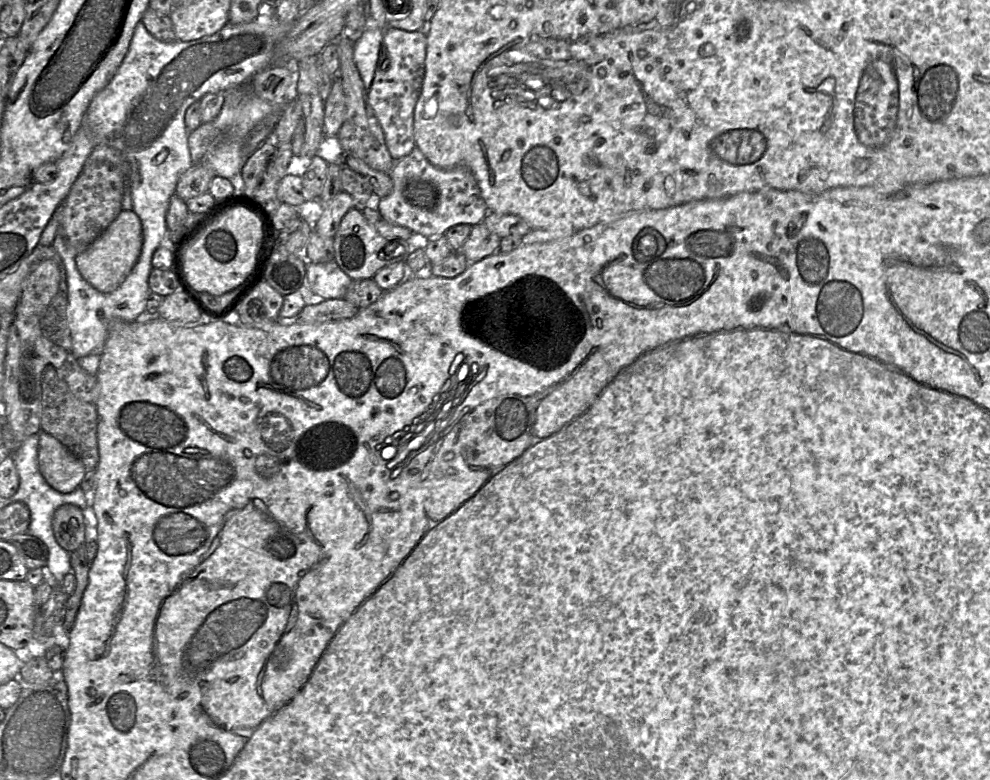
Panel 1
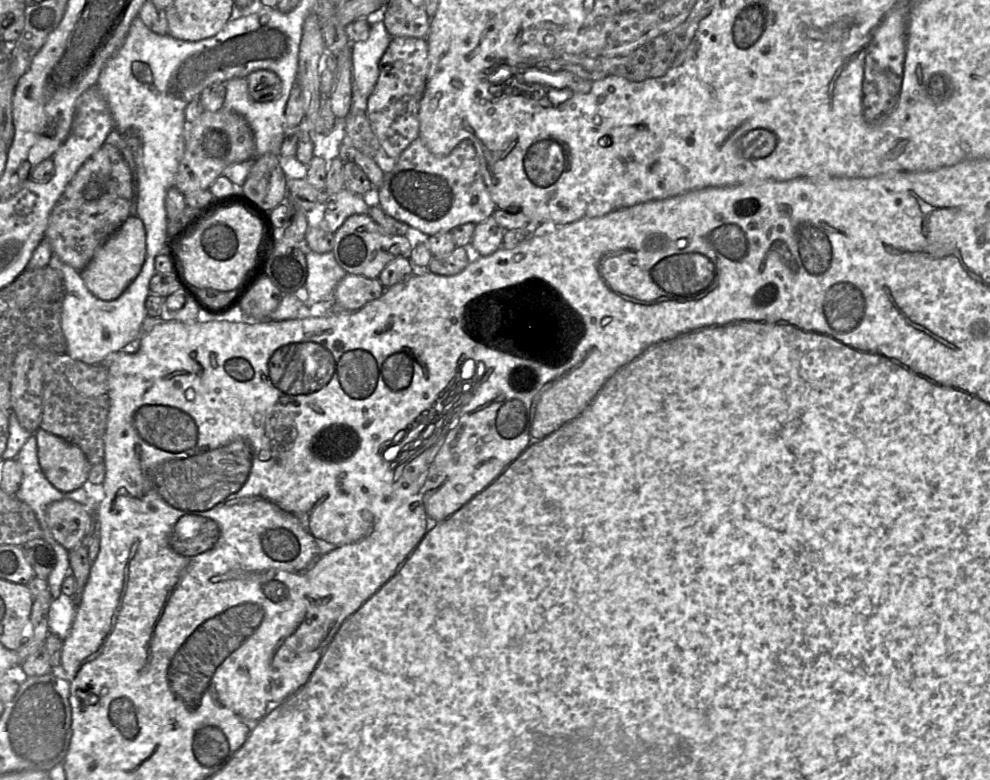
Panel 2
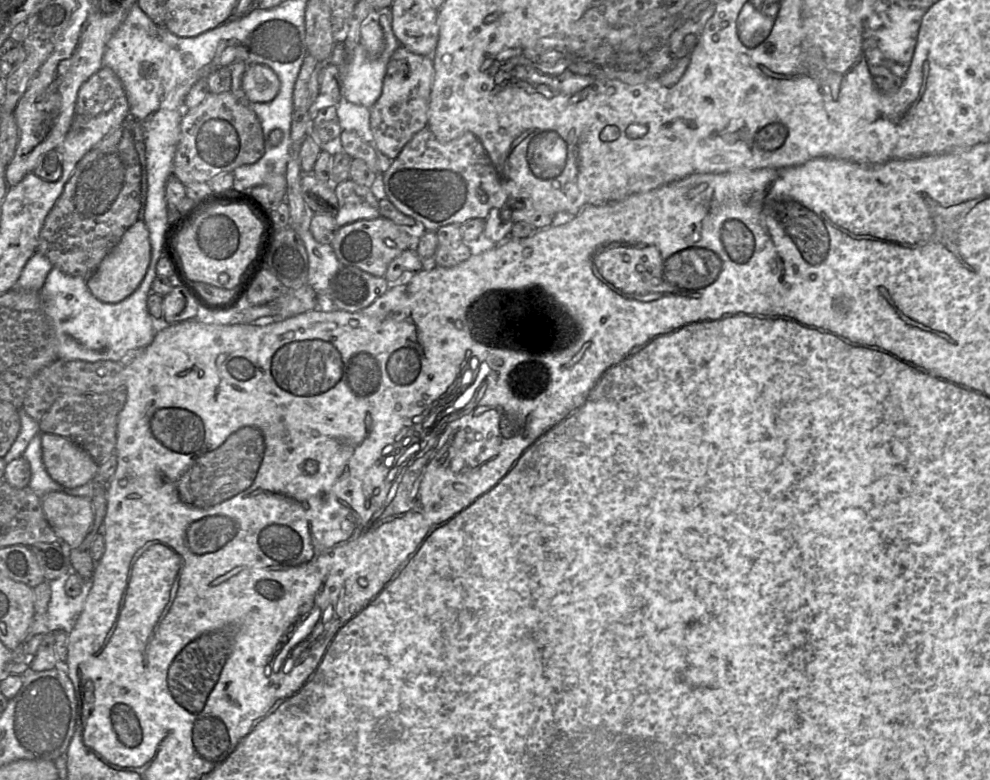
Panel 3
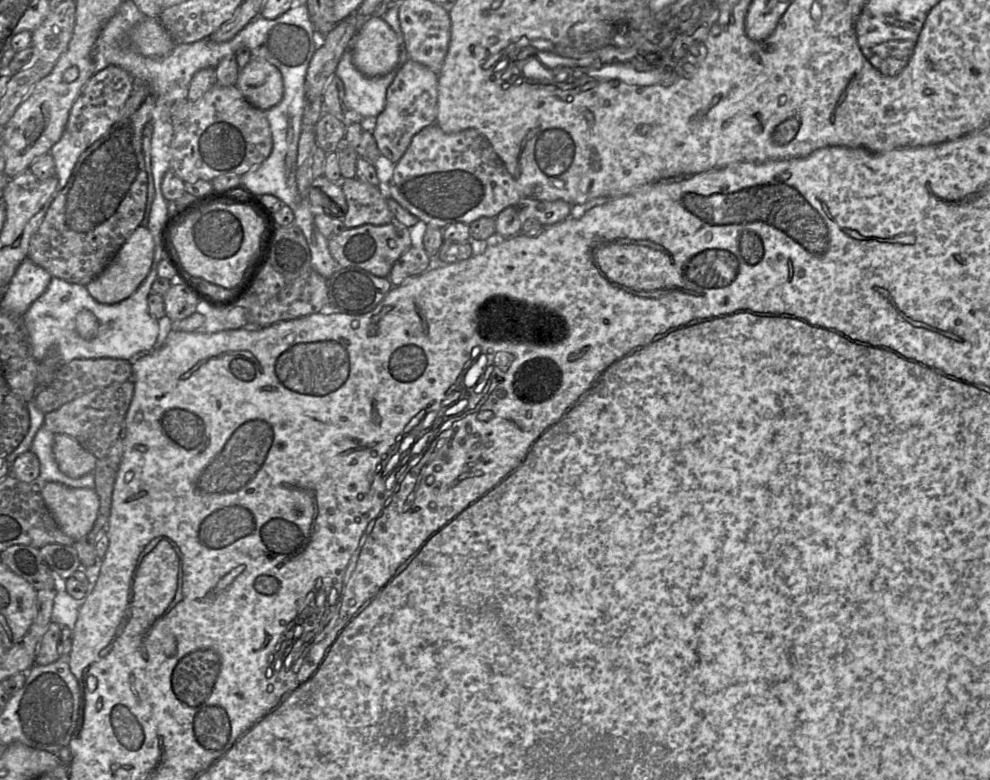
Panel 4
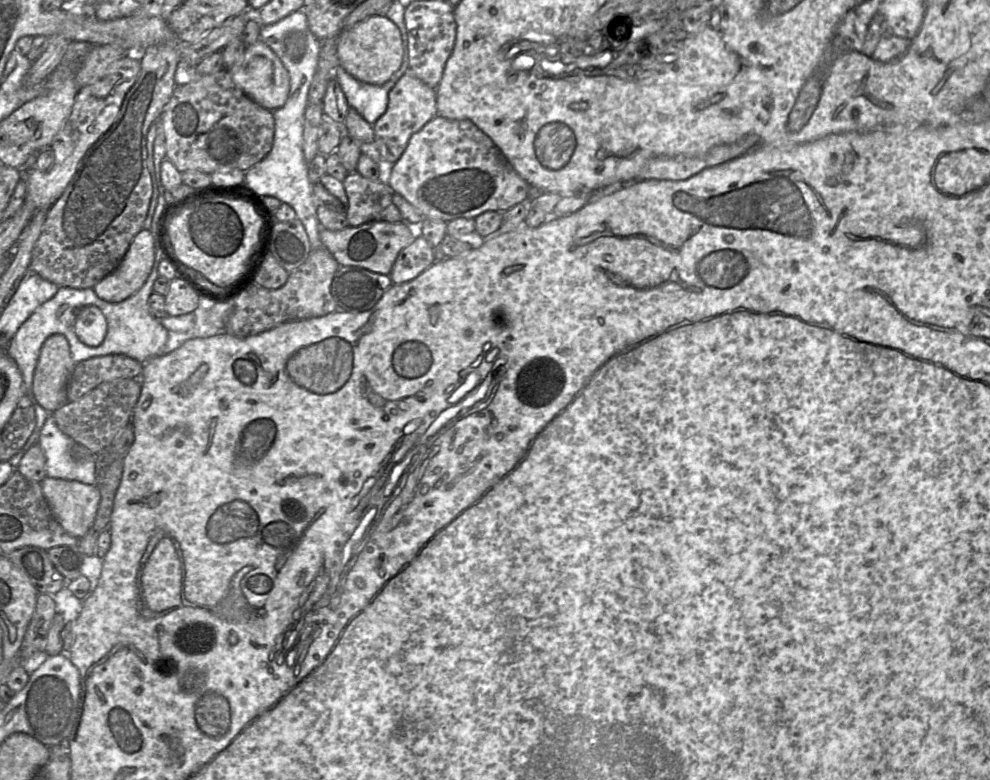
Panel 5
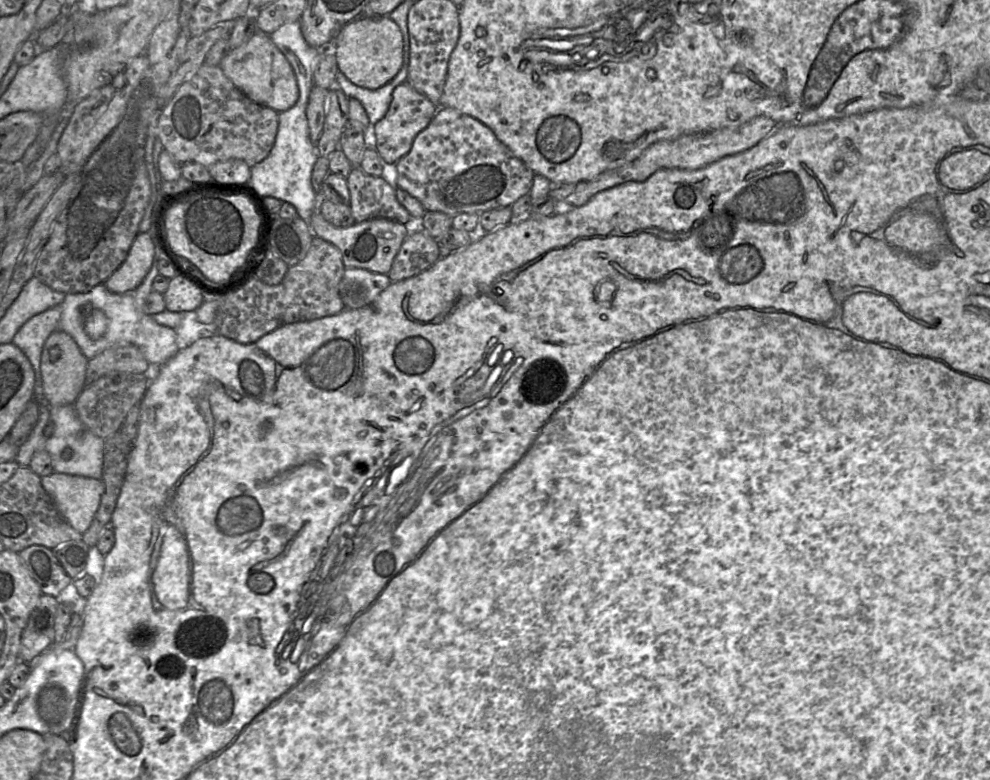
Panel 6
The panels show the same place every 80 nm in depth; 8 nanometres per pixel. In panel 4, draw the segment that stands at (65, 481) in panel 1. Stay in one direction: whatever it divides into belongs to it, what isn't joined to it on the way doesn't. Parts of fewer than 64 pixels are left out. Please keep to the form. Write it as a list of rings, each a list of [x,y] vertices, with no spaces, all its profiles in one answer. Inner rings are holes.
[[[55,434],[53,455],[60,471],[73,479],[93,472],[97,463],[92,453],[64,434]]]

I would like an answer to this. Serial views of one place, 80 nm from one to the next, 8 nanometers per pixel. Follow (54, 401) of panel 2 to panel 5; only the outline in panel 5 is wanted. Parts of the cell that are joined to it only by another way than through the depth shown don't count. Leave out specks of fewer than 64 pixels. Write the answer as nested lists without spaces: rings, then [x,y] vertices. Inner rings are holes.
[[[140,378],[115,379],[101,383],[79,399],[65,403],[50,415],[64,434],[88,448],[93,454],[98,454],[109,447],[116,435],[131,422],[140,393]]]

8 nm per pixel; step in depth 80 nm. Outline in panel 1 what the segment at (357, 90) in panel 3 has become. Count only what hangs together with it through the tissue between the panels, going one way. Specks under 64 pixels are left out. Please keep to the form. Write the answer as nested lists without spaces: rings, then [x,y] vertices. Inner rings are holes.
[[[365,27],[359,35],[354,36],[353,60],[366,90],[371,87],[375,76],[384,30]]]

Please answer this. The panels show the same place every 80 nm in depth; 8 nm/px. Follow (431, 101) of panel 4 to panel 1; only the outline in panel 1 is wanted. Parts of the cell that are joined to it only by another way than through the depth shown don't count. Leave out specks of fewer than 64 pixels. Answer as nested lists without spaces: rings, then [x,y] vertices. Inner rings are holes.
[[[387,27],[384,30],[375,76],[367,90],[368,102],[382,127],[387,149],[399,161],[415,147],[414,109],[421,93],[425,76],[426,32],[409,32]]]

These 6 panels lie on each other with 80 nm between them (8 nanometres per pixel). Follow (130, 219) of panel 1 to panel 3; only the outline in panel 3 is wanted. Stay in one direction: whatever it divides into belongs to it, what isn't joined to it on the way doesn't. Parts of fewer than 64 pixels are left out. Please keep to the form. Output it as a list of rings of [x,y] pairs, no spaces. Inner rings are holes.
[[[138,219],[127,229],[116,246],[102,260],[96,271],[86,279],[87,288],[101,302],[121,302],[138,289],[145,277],[150,259],[149,231],[145,222]]]

